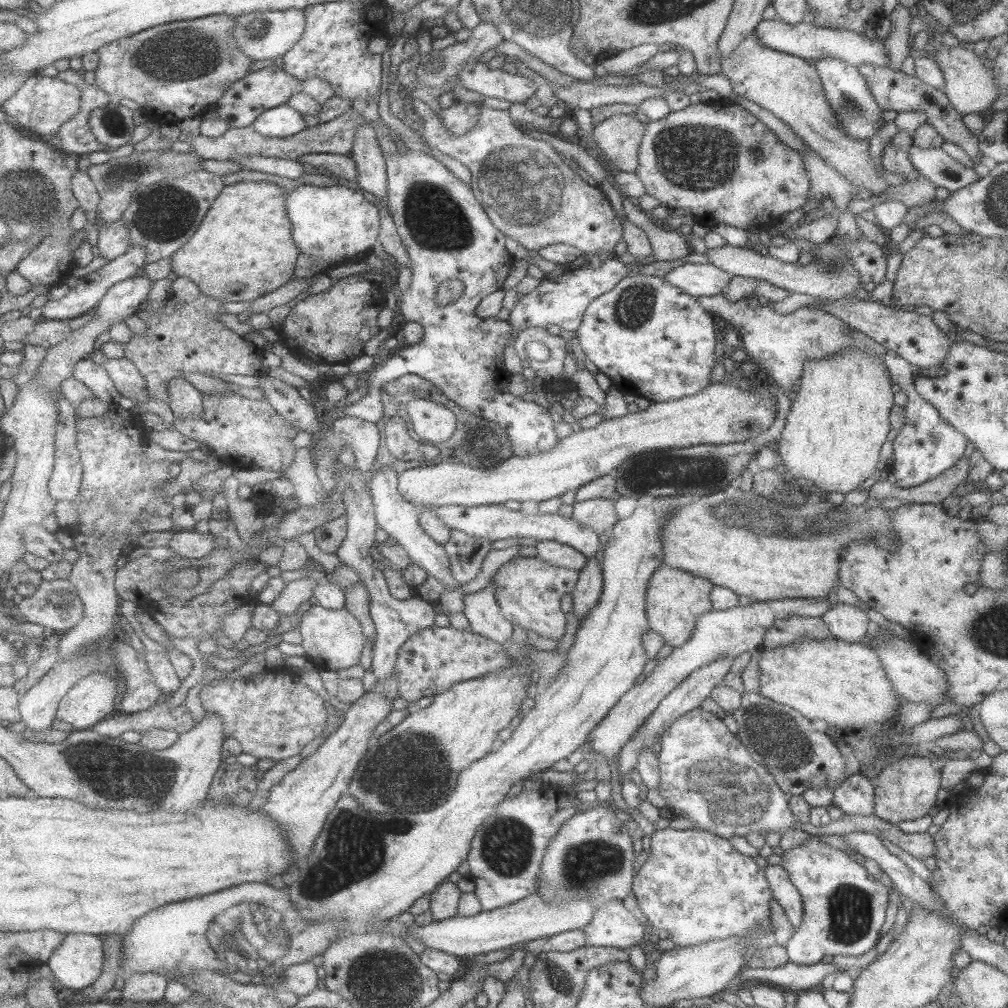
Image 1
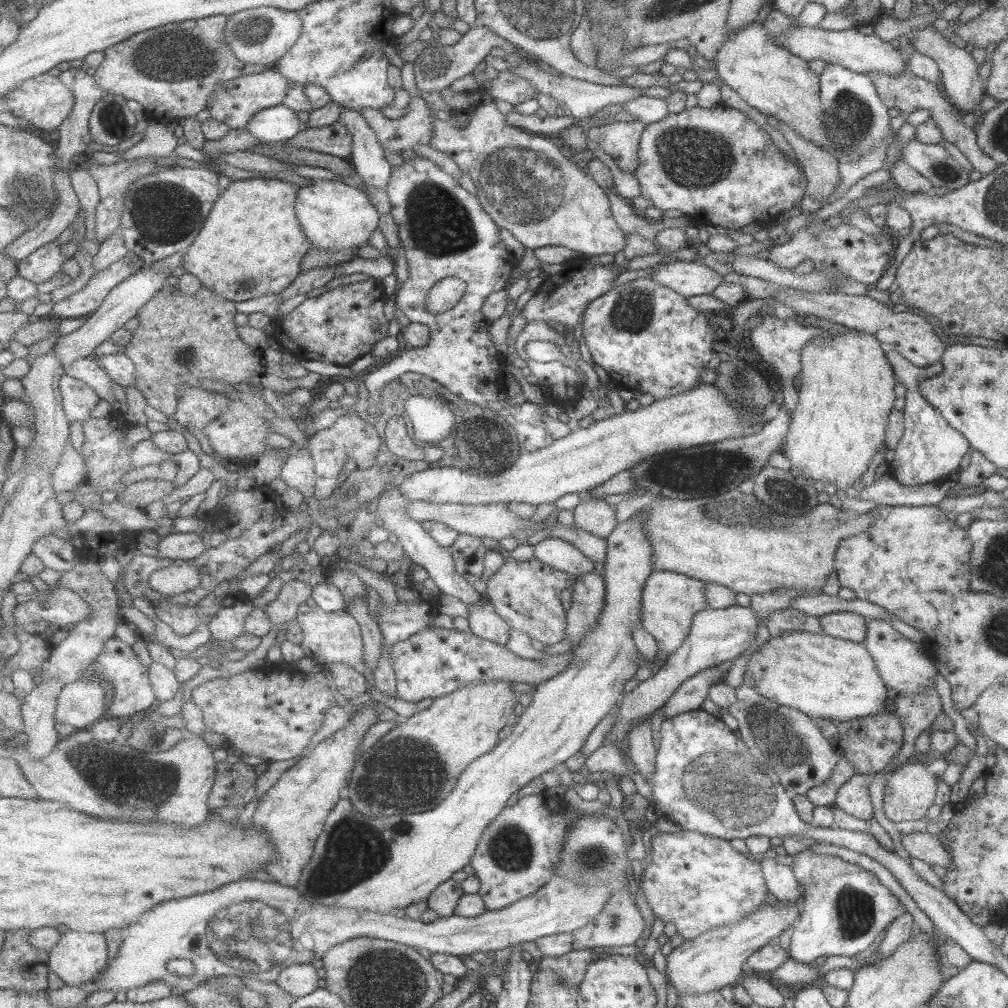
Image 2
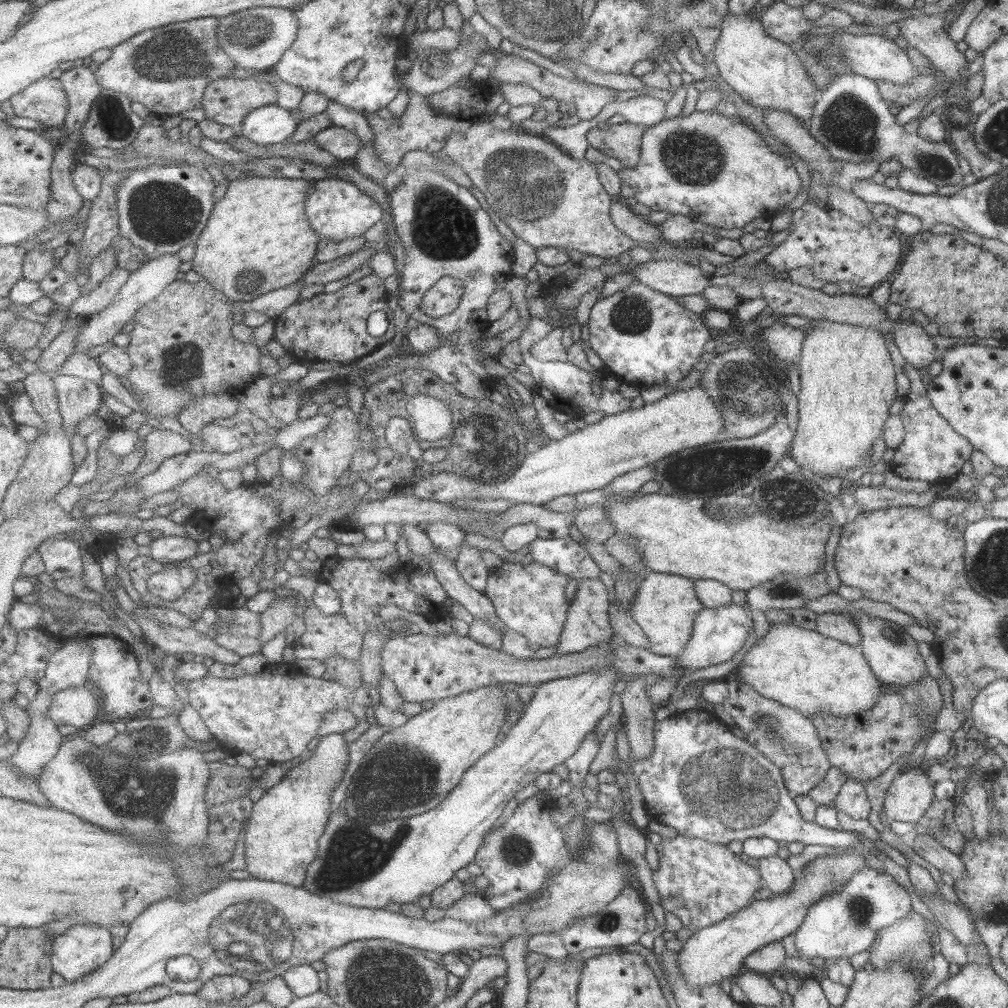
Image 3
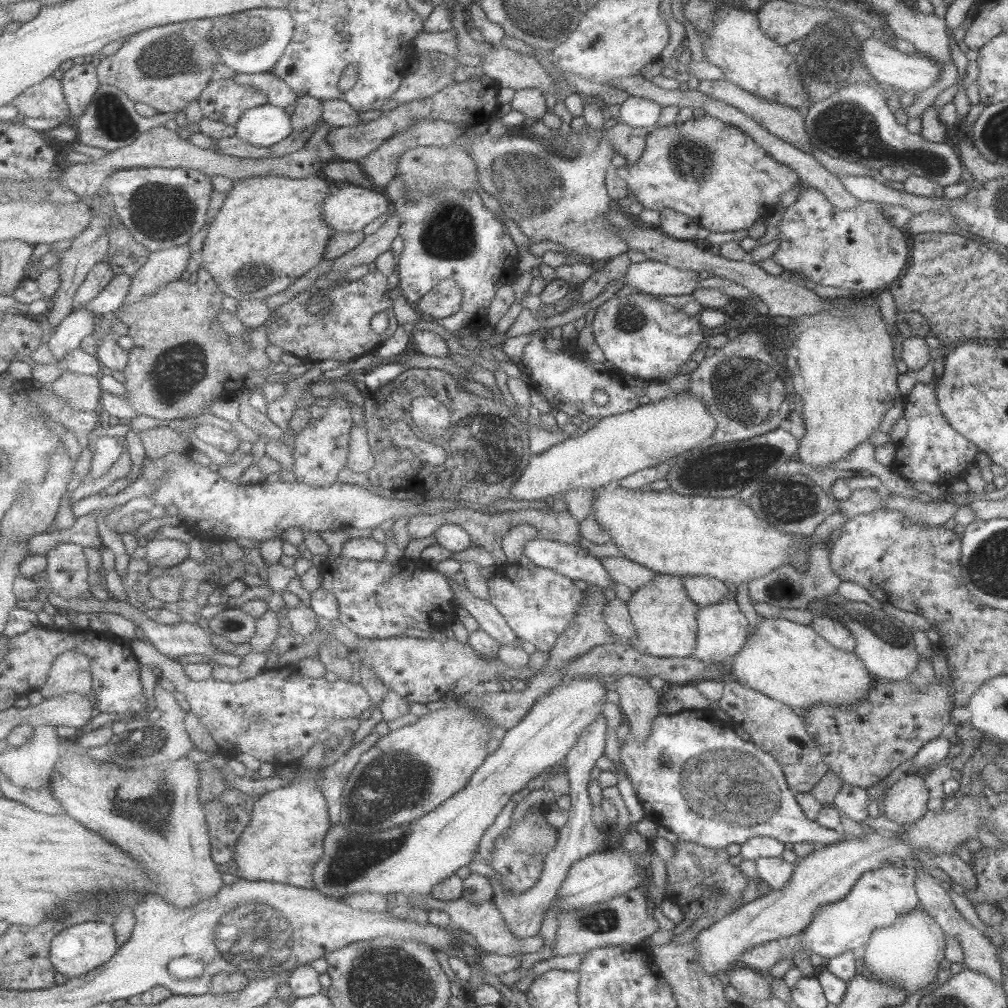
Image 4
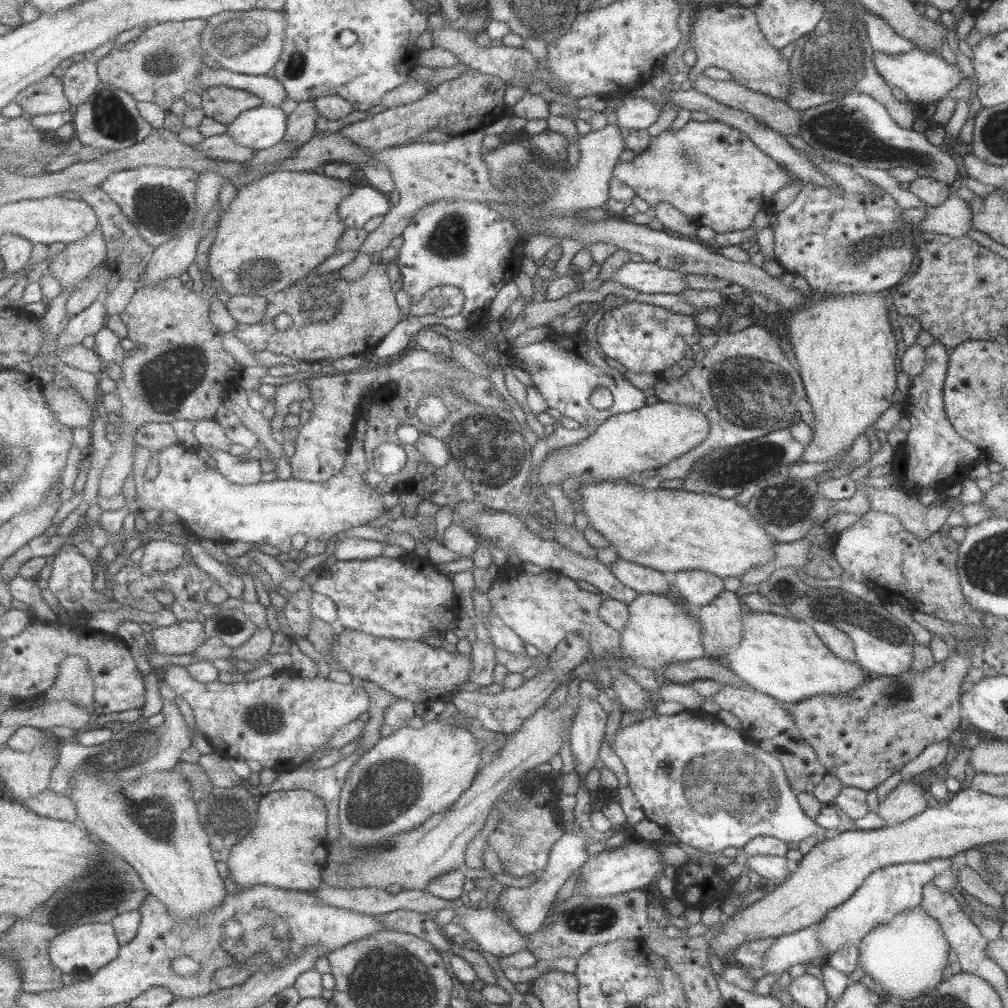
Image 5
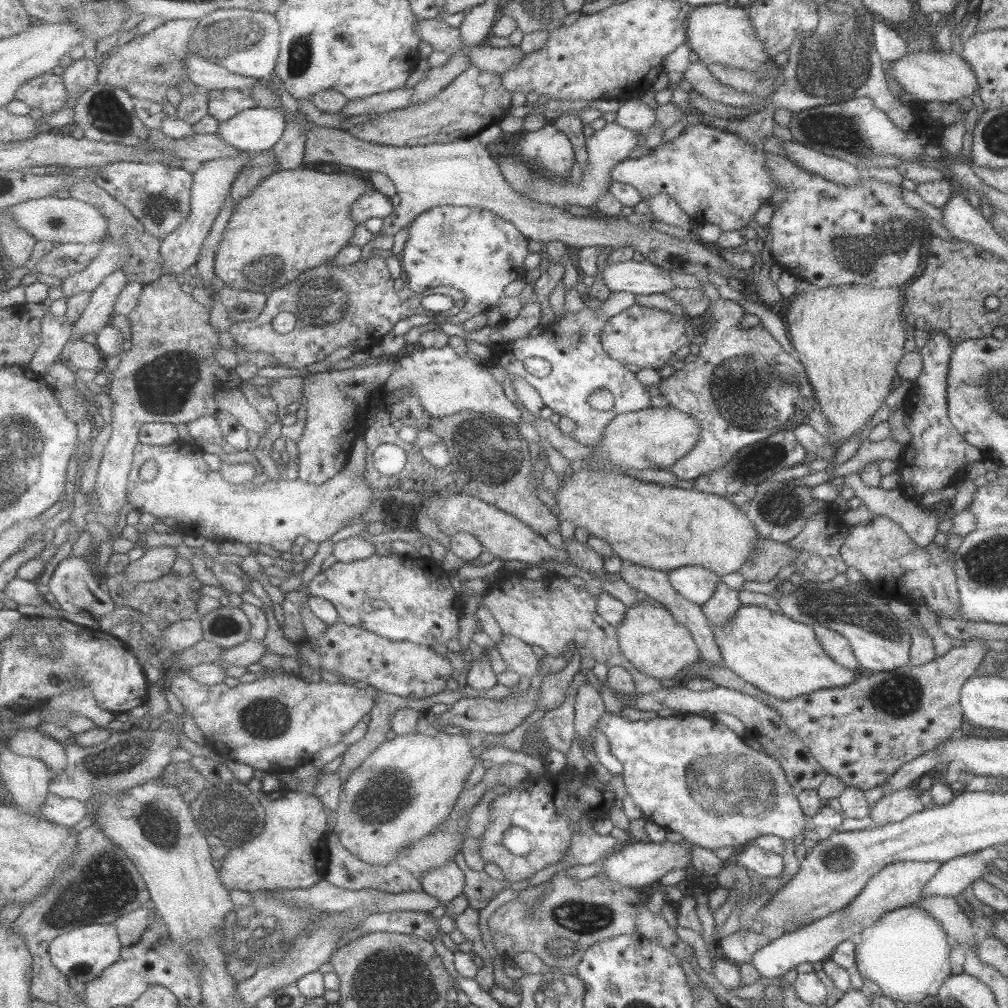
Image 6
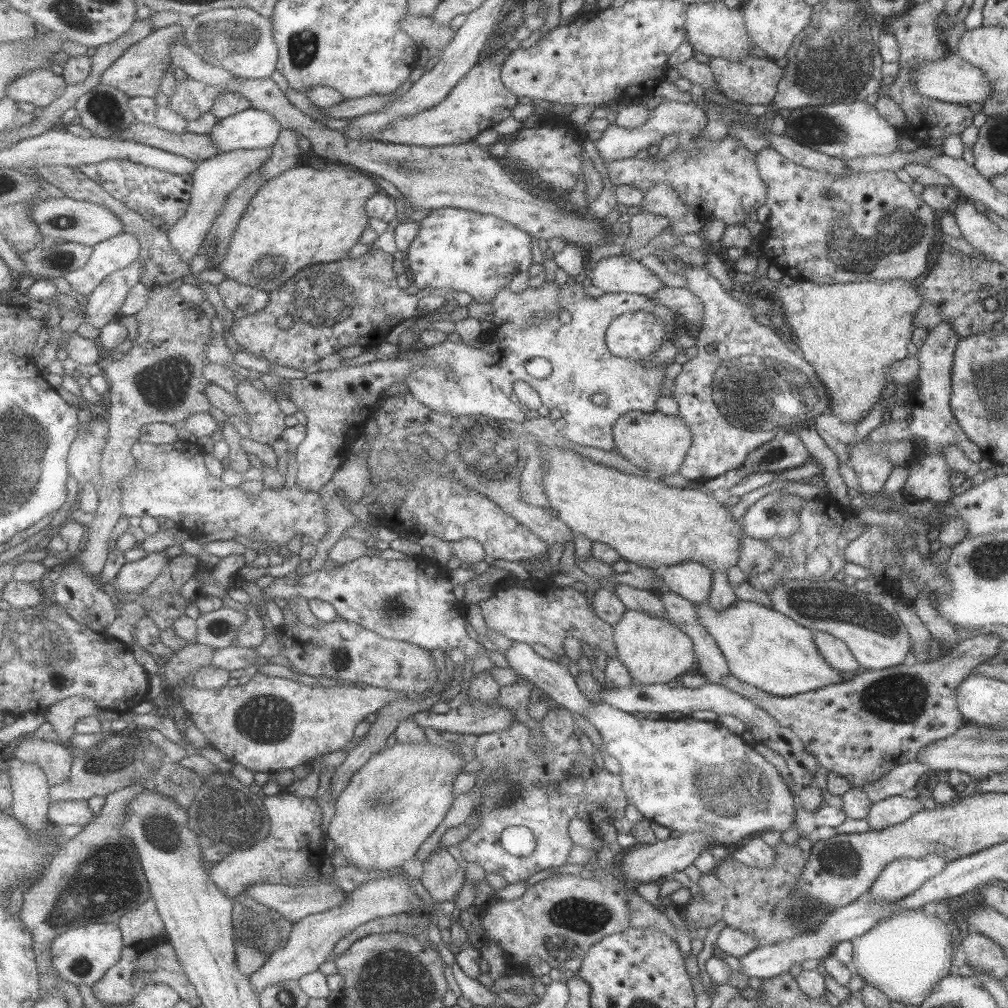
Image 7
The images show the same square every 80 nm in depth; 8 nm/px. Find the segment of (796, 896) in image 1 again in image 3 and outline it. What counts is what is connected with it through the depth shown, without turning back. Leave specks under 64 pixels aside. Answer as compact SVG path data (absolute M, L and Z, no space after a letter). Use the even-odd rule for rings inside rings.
M776 854L760 858L757 868L759 876L763 880L763 886L769 888L773 895L787 894L795 883L796 872Z

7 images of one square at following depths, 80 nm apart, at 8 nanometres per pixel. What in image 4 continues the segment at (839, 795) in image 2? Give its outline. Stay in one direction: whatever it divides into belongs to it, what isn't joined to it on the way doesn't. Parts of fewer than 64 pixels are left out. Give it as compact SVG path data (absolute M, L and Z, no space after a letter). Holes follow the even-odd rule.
M842 783L831 802L831 806L835 807L840 814L845 814L847 818L856 823L860 823L868 817L869 804L870 801L864 788L845 783Z

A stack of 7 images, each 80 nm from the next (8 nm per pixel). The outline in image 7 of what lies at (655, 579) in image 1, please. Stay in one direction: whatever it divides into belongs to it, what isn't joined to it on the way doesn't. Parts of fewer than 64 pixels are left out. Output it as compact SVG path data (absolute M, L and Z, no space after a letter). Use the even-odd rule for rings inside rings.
M625 609L613 628L617 659L627 667L633 683L666 683L678 678L687 668L695 666L697 660L691 639L665 617L656 617L640 610Z

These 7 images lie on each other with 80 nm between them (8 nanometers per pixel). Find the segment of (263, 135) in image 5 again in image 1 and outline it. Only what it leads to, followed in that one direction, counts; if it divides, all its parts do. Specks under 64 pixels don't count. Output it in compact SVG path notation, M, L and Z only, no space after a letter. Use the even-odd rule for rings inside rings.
M289 103L266 110L252 125L261 134L277 138L299 134L308 127L305 115Z

